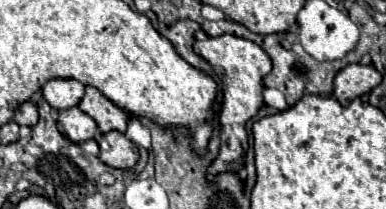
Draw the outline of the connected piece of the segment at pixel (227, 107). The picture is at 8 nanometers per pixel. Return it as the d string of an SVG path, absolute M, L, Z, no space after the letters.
M223 34L217 38L207 38L207 40L199 40L193 44L193 50L207 60L209 64L221 64L223 70L223 84L225 84L225 92L223 92L223 102L221 102L221 110L219 110L219 138L221 138L221 148L217 158L209 164L209 170L205 172L205 178L209 182L213 182L213 178L217 178L217 174L223 174L225 170L235 170L231 164L235 160L239 160L247 148L247 130L245 124L249 118L253 118L259 108L263 106L263 76L267 76L271 72L271 58L265 54L265 50L261 46L257 46L251 40L233 36L233 34Z

